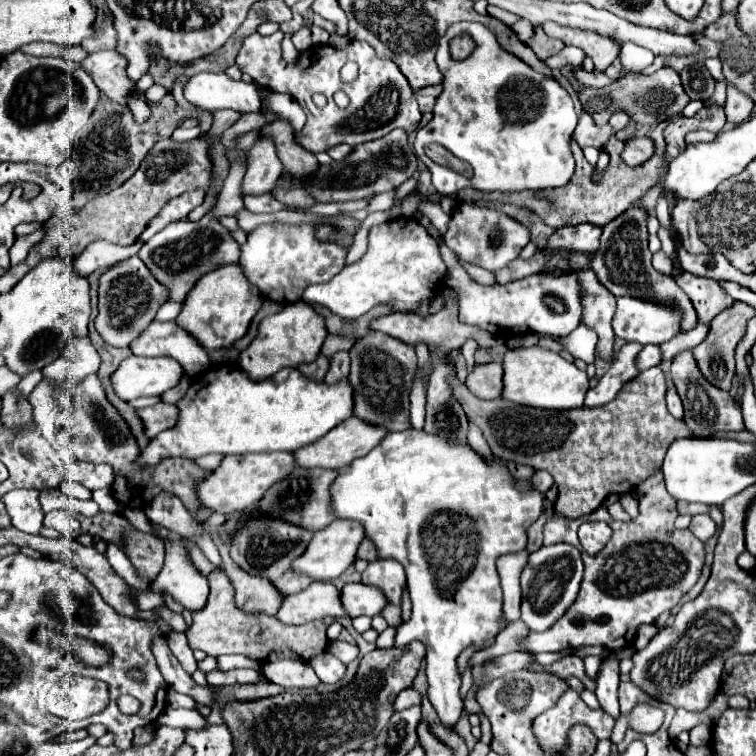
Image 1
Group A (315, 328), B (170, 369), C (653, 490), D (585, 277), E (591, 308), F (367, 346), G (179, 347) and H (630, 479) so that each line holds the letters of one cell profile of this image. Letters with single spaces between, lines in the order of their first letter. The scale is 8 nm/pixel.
A
B
C
D E
F
G
H

